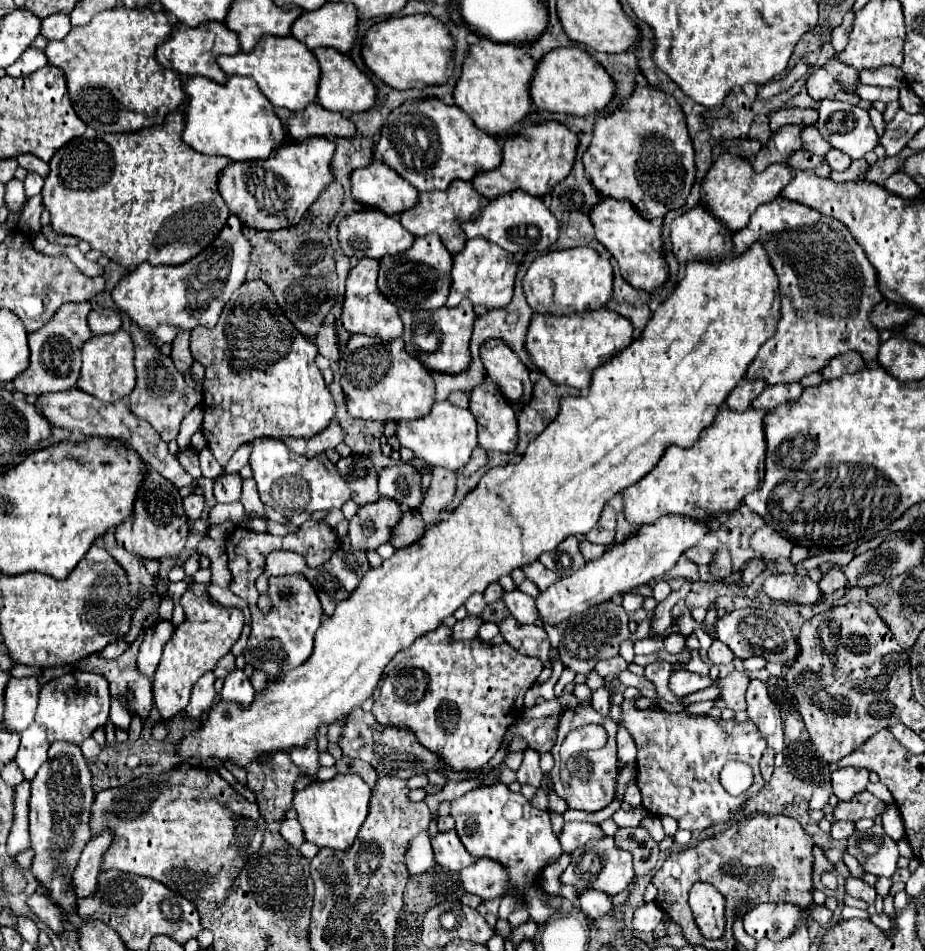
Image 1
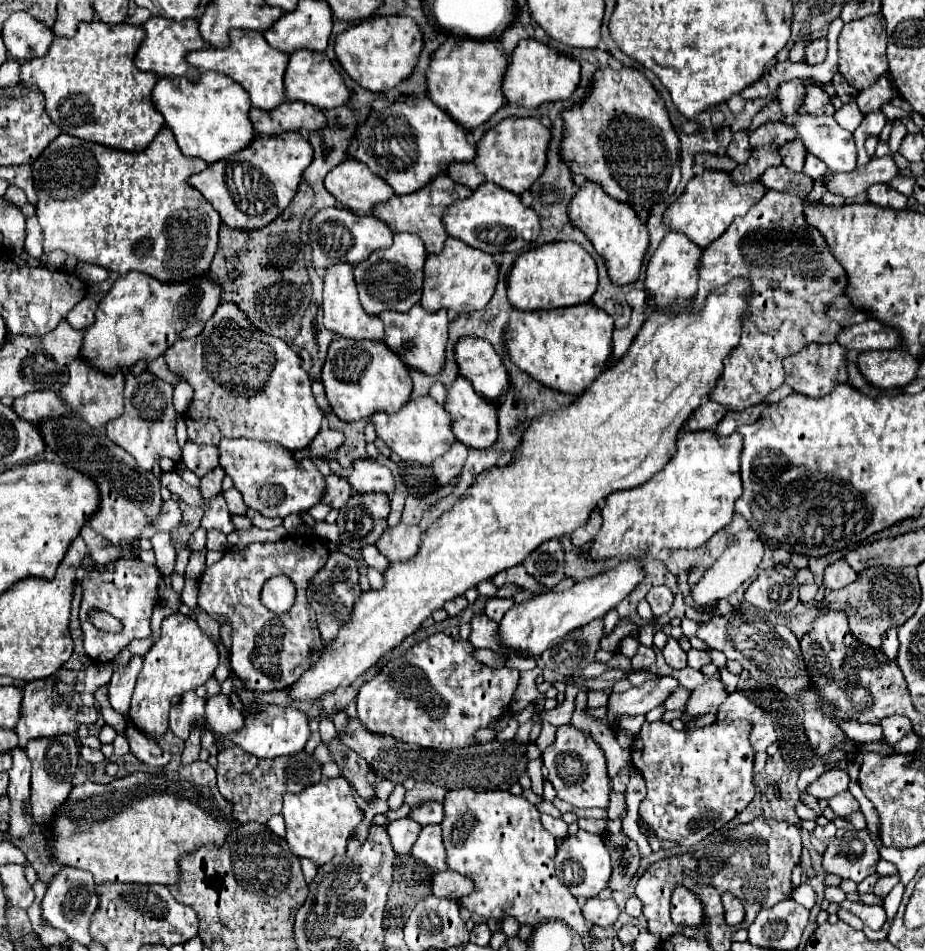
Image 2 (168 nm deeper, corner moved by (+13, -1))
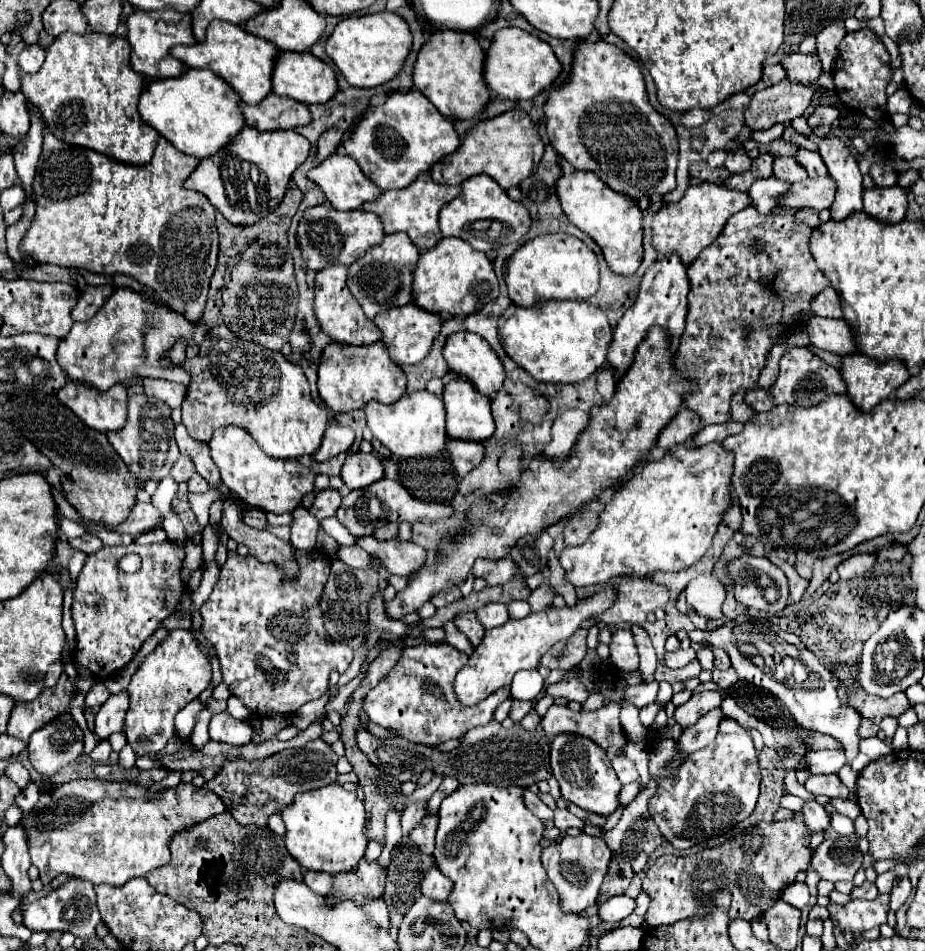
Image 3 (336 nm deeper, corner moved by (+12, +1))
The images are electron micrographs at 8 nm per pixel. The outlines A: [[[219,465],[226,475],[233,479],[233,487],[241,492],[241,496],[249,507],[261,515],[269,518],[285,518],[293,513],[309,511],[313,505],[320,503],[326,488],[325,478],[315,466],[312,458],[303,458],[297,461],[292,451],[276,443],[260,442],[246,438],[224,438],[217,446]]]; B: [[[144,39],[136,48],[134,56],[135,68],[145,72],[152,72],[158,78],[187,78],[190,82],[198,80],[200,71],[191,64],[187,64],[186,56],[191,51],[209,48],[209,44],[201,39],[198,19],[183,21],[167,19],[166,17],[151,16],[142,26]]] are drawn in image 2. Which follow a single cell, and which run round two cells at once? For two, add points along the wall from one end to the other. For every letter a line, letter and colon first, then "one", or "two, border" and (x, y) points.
A: one
B: one

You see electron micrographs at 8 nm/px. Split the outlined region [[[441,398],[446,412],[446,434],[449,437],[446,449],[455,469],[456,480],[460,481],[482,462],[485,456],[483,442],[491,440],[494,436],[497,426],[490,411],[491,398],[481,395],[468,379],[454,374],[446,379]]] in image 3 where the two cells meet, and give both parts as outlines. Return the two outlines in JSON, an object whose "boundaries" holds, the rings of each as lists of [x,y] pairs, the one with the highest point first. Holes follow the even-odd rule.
{"boundaries":[[[[454,374],[446,379],[441,398],[445,406],[446,434],[449,439],[474,441],[475,443],[491,440],[497,427],[490,411],[491,398],[481,395],[468,379]]],[[[449,439],[446,446],[449,459],[455,469],[456,480],[464,478],[468,472],[475,469],[485,456],[483,443]]]]}

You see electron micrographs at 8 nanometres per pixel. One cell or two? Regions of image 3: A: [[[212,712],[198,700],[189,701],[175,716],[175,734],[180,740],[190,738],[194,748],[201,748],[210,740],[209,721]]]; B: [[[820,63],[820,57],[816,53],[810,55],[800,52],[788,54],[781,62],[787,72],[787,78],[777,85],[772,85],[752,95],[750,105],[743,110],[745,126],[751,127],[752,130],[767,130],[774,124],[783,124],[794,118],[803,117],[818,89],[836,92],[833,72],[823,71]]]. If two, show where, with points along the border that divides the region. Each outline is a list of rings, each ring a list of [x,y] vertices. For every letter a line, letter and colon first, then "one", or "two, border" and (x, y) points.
A: two, border (206, 707), (195, 717), (194, 726), (189, 737)
B: two, border (822, 69), (817, 77), (809, 83), (799, 83), (787, 78)

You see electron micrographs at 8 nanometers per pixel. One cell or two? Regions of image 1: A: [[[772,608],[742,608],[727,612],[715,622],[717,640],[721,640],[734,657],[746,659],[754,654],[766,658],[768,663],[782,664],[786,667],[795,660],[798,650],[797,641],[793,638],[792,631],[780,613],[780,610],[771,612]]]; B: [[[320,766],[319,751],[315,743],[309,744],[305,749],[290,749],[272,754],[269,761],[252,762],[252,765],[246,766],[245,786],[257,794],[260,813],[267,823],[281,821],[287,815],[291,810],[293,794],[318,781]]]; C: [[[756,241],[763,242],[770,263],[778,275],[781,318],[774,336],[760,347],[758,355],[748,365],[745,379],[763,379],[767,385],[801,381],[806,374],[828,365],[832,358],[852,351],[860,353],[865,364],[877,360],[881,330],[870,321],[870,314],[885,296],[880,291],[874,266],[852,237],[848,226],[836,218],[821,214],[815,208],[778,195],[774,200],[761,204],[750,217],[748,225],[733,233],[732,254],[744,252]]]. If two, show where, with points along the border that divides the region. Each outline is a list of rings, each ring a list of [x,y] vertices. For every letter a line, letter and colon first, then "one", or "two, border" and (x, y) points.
A: one
B: two, border (287, 751), (300, 772), (293, 783), (295, 791)
C: one

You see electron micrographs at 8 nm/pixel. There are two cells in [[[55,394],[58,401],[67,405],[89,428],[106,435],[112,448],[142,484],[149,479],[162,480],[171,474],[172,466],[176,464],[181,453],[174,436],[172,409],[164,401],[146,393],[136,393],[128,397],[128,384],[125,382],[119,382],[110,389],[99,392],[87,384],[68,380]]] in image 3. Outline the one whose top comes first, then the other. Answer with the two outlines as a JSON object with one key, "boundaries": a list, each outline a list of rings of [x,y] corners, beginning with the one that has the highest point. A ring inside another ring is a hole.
{"boundaries":[[[[68,380],[55,394],[60,403],[67,405],[82,422],[97,432],[115,432],[123,429],[127,421],[128,384],[125,382],[99,392],[87,384]]],[[[136,393],[127,397],[127,421],[123,429],[105,434],[112,448],[142,484],[149,479],[162,480],[167,477],[181,456],[174,436],[175,424],[171,413],[172,409],[164,401],[146,393]]]]}

